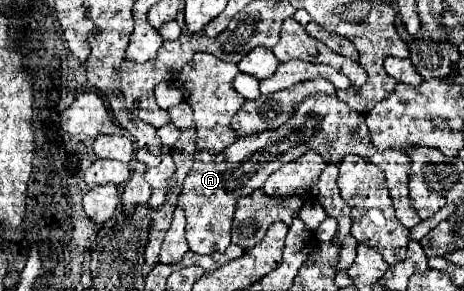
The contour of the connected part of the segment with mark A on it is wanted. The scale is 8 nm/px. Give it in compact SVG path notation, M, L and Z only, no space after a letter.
M314 95L302 101L294 109L292 117L274 131L262 131L262 133L238 137L220 155L210 155L206 149L196 151L194 165L186 175L182 193L178 195L178 207L186 215L186 239L188 239L190 251L208 253L208 255L216 251L220 253L226 251L226 247L230 245L230 225L232 225L232 215L234 215L238 197L252 195L256 189L262 189L266 179L274 171L302 157L306 151L316 151L322 155L326 163L334 163L334 165L338 165L348 153L360 155L360 157L374 157L366 161L378 165L386 173L386 183L390 189L390 197L394 201L398 221L406 229L412 229L414 225L420 223L408 197L410 159L406 157L406 153L398 149L388 149L388 151L374 149L374 145L370 145L370 133L366 129L362 113L356 113L354 109L338 101L338 97Z

